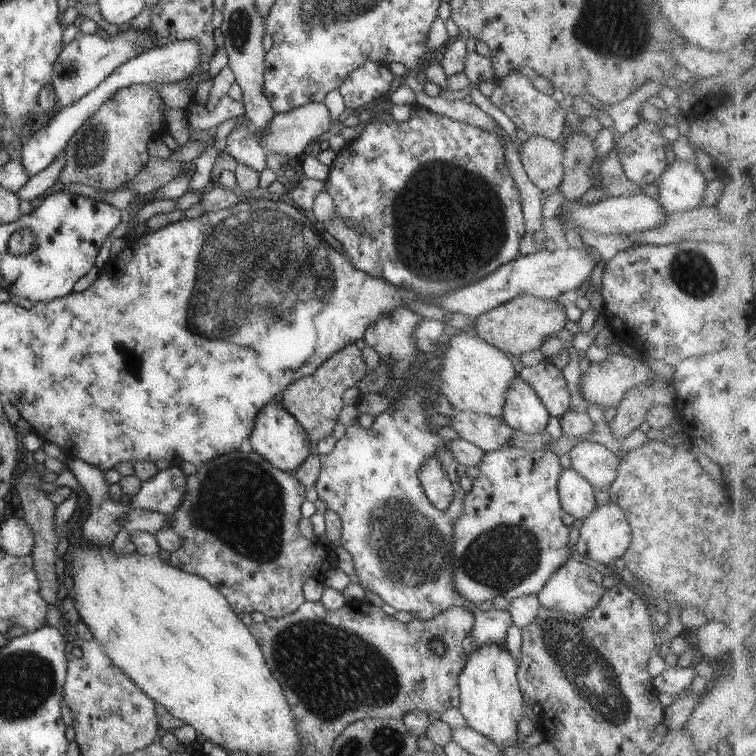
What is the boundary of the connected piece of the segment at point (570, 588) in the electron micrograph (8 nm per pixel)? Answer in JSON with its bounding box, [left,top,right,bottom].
[536,559,605,617]

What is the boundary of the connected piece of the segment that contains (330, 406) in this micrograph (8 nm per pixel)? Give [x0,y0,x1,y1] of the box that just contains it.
[280,343,368,454]

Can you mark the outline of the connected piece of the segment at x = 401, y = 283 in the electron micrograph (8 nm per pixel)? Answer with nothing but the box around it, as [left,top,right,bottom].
[323,105,525,300]

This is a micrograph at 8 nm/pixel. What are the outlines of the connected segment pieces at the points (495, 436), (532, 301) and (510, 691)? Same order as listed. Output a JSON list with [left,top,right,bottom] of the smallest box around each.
[[449,410,514,453],[473,294,568,356],[456,643,527,749]]

